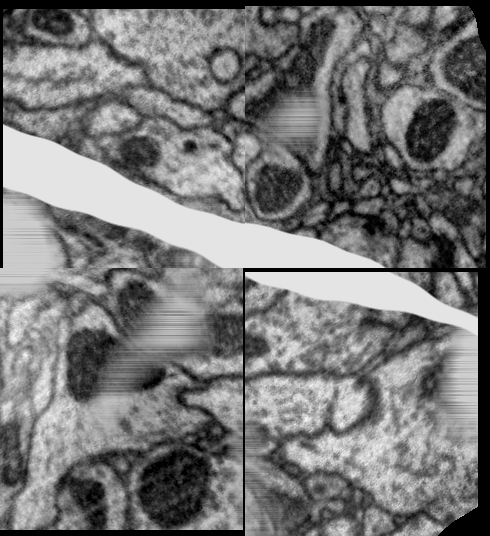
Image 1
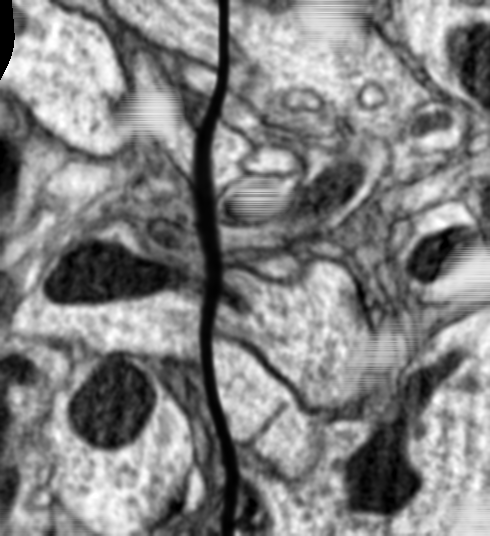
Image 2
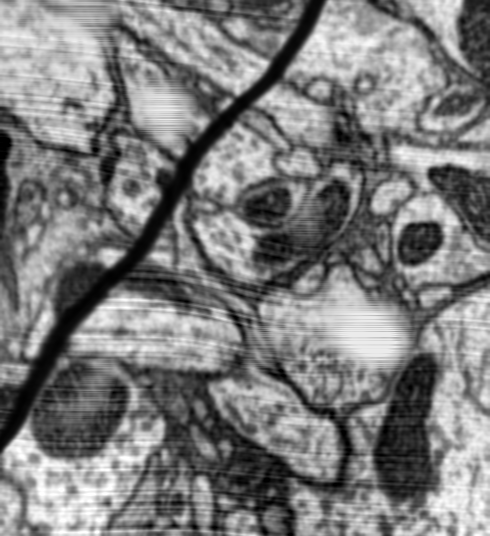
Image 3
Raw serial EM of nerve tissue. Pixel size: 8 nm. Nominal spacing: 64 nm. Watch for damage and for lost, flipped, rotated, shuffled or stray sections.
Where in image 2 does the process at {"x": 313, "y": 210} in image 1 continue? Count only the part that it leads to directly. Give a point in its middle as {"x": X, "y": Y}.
{"x": 325, "y": 248}

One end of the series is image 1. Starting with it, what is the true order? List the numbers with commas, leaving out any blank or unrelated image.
1, 2, 3

